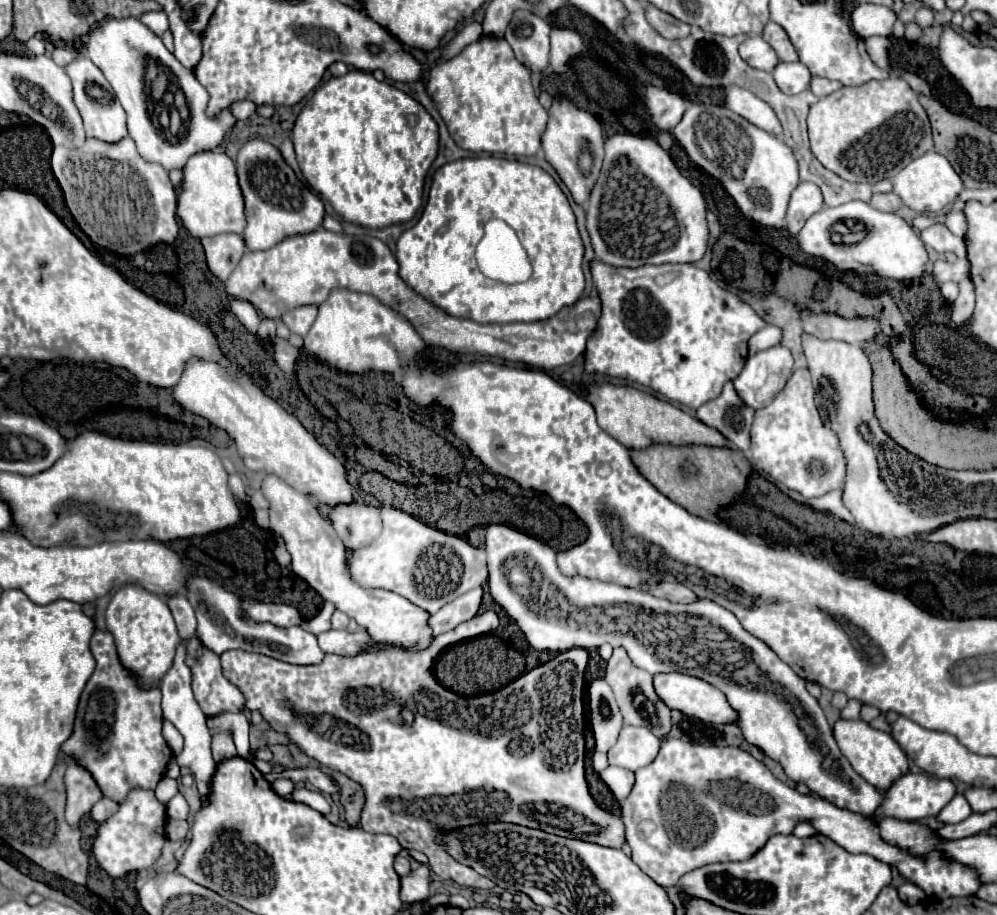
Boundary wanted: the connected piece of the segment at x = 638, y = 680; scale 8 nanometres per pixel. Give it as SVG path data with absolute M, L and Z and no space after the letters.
M621 649L613 651L611 659L607 661L605 681L613 689L613 693L617 697L617 703L619 703L619 709L621 709L623 719L625 719L627 725L647 727L659 739L665 737L671 731L671 727L673 727L673 723L671 723L671 709L653 691L653 675L647 673L645 669L635 667L631 663L631 659L625 655L625 651L621 651Z

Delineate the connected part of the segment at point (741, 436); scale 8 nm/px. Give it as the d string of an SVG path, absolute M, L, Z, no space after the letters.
M731 381L723 387L723 393L717 399L711 399L697 409L697 419L717 429L739 451L749 449L749 431L753 415L755 409L743 403Z

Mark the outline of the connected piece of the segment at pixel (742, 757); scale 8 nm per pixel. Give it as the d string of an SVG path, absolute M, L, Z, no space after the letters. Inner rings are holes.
M663 739L655 761L635 771L635 785L621 803L621 817L627 827L631 859L661 887L677 887L685 873L709 863L747 861L769 837L791 833L799 821L807 821L817 833L833 839L849 853L867 853L897 867L905 879L919 885L929 897L975 895L981 887L975 871L945 861L937 851L917 859L897 847L889 847L873 823L851 811L841 811L817 795L797 793L739 747ZM663 795L679 797L675 801L669 799L665 817L661 807Z

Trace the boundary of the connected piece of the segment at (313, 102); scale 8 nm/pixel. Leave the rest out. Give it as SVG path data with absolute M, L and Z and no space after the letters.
M355 69L343 77L331 77L315 89L295 121L293 145L309 187L329 201L343 221L367 229L383 229L409 221L421 207L425 175L439 149L439 127L413 97L389 83L377 81L371 73Z

